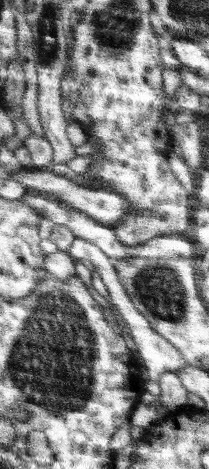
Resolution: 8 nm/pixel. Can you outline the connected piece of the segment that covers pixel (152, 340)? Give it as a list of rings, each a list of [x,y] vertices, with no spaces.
[[[74,237],[71,245],[67,248],[66,252],[76,261],[90,260],[95,271],[100,274],[110,296],[112,303],[116,305],[116,308],[120,311],[122,318],[126,320],[128,328],[130,328],[130,334],[133,341],[136,344],[136,348],[139,352],[139,356],[145,365],[145,370],[148,372],[148,377],[152,382],[158,383],[160,376],[166,372],[177,373],[180,369],[183,369],[187,364],[182,354],[178,352],[177,348],[174,348],[169,342],[162,338],[147,320],[134,308],[131,300],[127,297],[126,291],[124,290],[119,276],[117,275],[116,269],[114,268],[113,261],[109,256],[106,256],[95,244],[84,240],[83,238]]]

